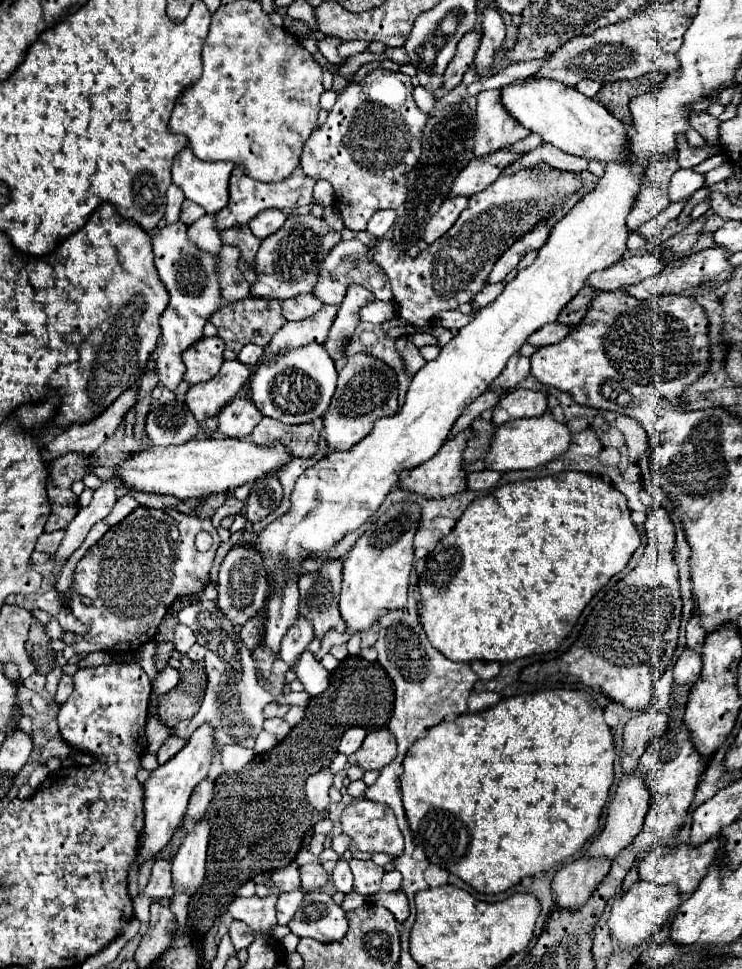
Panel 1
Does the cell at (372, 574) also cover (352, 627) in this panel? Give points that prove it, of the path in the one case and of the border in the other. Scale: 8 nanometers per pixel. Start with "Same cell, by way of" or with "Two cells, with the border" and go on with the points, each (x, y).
Same cell, by way of (365, 602)

